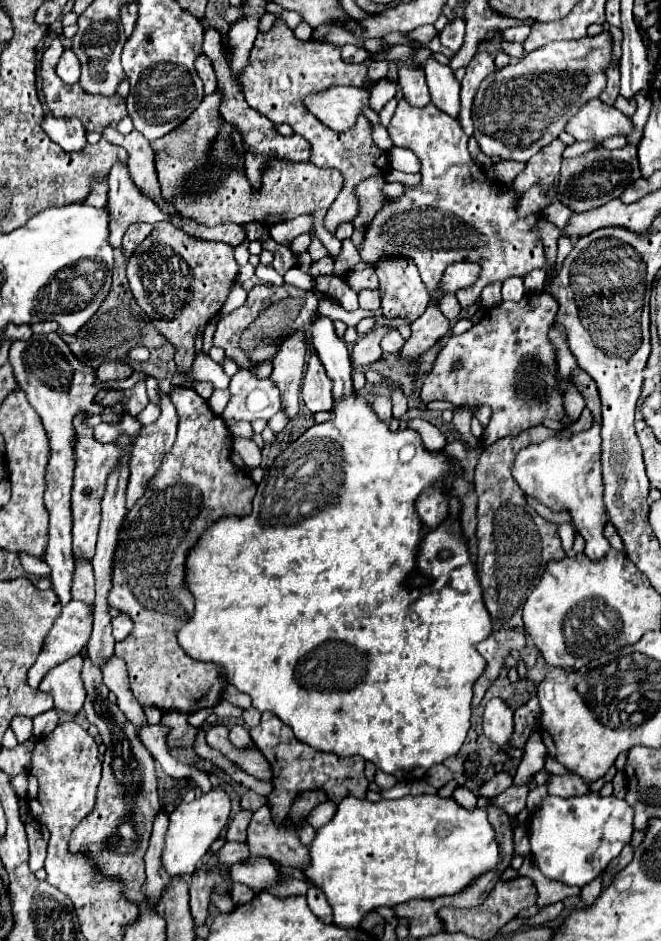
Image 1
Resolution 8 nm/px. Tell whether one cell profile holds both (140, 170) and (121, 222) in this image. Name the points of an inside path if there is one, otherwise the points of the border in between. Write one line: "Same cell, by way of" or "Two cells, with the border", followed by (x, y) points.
Two cells, with the border (127, 164), (131, 180), (141, 191), (141, 194), (151, 199), (171, 219)

